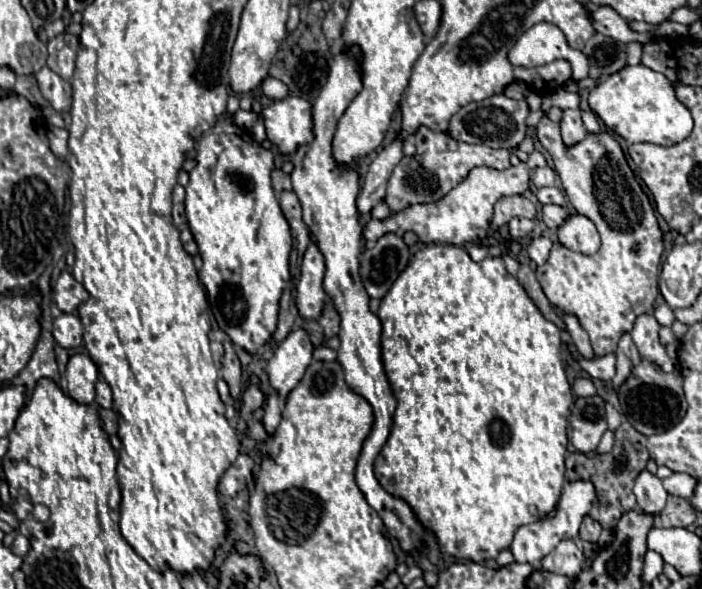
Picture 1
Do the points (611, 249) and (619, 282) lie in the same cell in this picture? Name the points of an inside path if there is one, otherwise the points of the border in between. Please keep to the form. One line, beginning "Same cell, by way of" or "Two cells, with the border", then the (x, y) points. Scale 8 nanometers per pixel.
Same cell, by way of (619, 266)

